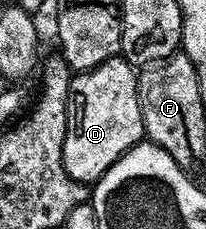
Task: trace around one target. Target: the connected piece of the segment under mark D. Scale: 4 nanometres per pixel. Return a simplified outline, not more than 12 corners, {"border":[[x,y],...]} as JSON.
{"border":[[117,55],[73,76],[62,155],[99,181],[145,132],[137,74]]}

